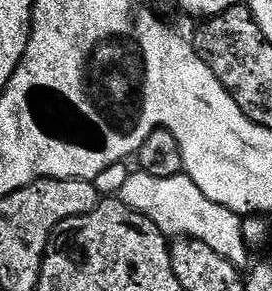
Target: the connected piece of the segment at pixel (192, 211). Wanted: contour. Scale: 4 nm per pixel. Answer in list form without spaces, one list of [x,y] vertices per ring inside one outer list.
[[[133,171],[127,183],[123,183],[119,200],[139,211],[139,215],[151,219],[151,223],[155,223],[155,227],[159,227],[166,238],[193,237],[199,243],[207,243],[211,251],[219,251],[219,255],[226,257],[233,265],[245,267],[250,264],[251,253],[244,241],[242,218],[227,211],[227,207],[219,207],[219,203],[207,199],[207,195],[203,195],[203,191],[199,191],[189,177],[182,175],[159,179],[159,175]]]

